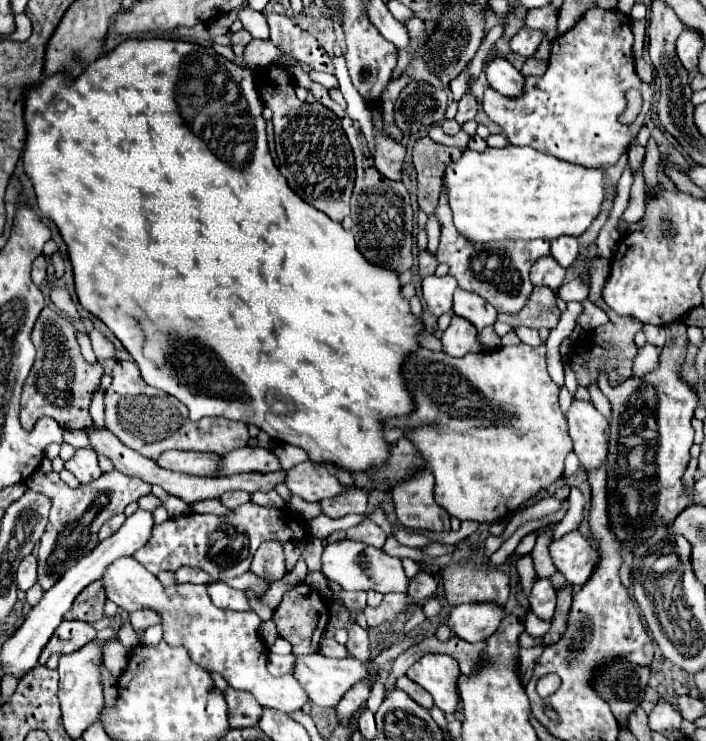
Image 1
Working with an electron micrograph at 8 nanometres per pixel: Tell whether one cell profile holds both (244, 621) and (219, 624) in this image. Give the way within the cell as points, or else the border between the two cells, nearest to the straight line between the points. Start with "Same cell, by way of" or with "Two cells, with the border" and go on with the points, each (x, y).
Same cell, by way of (230, 626)

